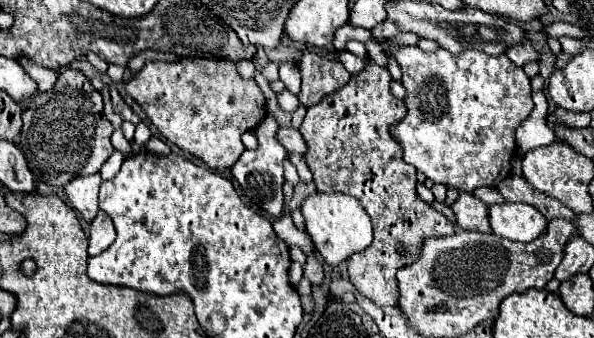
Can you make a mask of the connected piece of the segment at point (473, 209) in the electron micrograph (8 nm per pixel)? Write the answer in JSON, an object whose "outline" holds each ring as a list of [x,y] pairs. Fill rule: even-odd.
{"outline":[[[460,192],[458,200],[452,204],[452,210],[456,214],[458,226],[462,226],[464,230],[492,234],[492,228],[488,222],[488,206],[482,200],[478,200],[474,194]]]}

